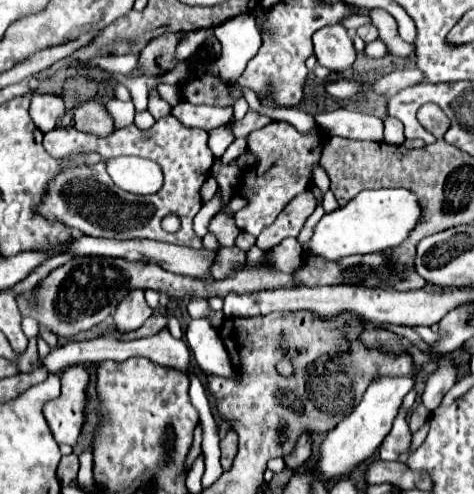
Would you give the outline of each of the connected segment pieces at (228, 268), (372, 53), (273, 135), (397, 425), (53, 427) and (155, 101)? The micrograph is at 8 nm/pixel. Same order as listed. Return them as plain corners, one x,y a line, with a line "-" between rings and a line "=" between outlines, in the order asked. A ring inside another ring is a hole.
220,247
212,265
212,279
222,281
226,277
232,277
244,265
246,265
246,251
238,247
=
382,39
366,45
366,55
368,55
368,57
386,57
388,53
390,53
390,51
388,51
388,45
386,45
=
276,123
252,131
248,135
248,151
256,157
252,169
244,171
240,183
234,189
236,197
248,201
244,209
234,213
234,221
240,231
260,235
264,227
272,225
280,211
300,193
312,189
312,169
320,161
326,137
318,129
310,133
298,133
290,123
=
400,407
398,411
398,417
394,421
394,427
392,431
388,433
388,437
384,439
384,443
380,445
380,457
382,459
390,459
390,461
396,461
400,453
408,451
408,445
410,445
410,431
408,431
408,423
406,423
406,413
408,409
=
72,365
62,371
62,395
58,399
46,401
42,407
44,419
58,445
76,445
82,425
86,421
86,389
90,383
90,373
84,365
=
156,89
150,91
150,97
148,99
150,99
148,101
148,111
152,113
154,119
162,119
162,117
170,115
170,109
172,107
168,107
168,103
164,103
160,97
156,97

